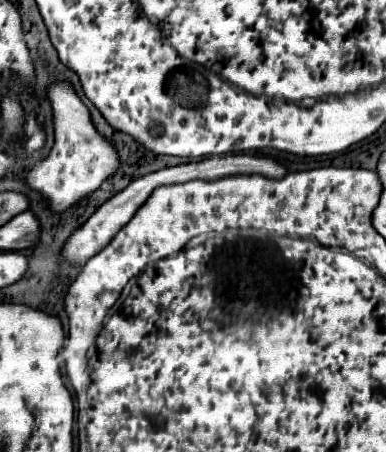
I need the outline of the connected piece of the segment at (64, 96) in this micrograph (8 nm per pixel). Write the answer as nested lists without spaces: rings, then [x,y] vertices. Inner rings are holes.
[[[57,81],[47,89],[47,101],[51,105],[53,113],[53,131],[55,131],[55,143],[49,151],[49,155],[41,161],[33,163],[33,171],[27,173],[27,185],[35,191],[39,191],[45,201],[49,203],[49,209],[67,211],[67,207],[73,207],[73,203],[81,203],[85,195],[91,195],[117,171],[117,147],[101,135],[91,121],[87,105],[77,95],[71,81]]]

